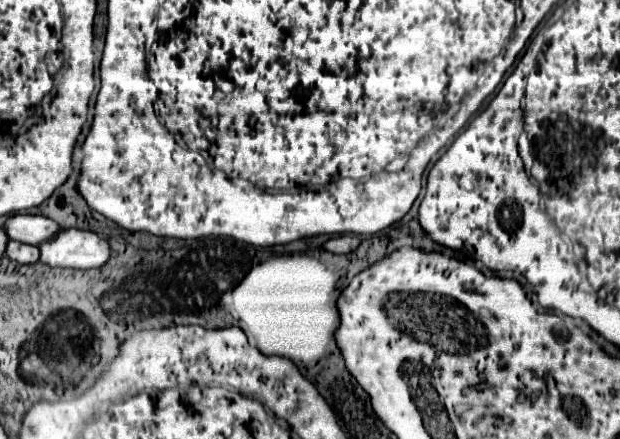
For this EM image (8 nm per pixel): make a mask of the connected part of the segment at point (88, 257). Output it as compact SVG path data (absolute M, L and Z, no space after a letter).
M78 228L60 230L38 248L44 264L62 268L100 268L110 258L110 246L104 238Z

